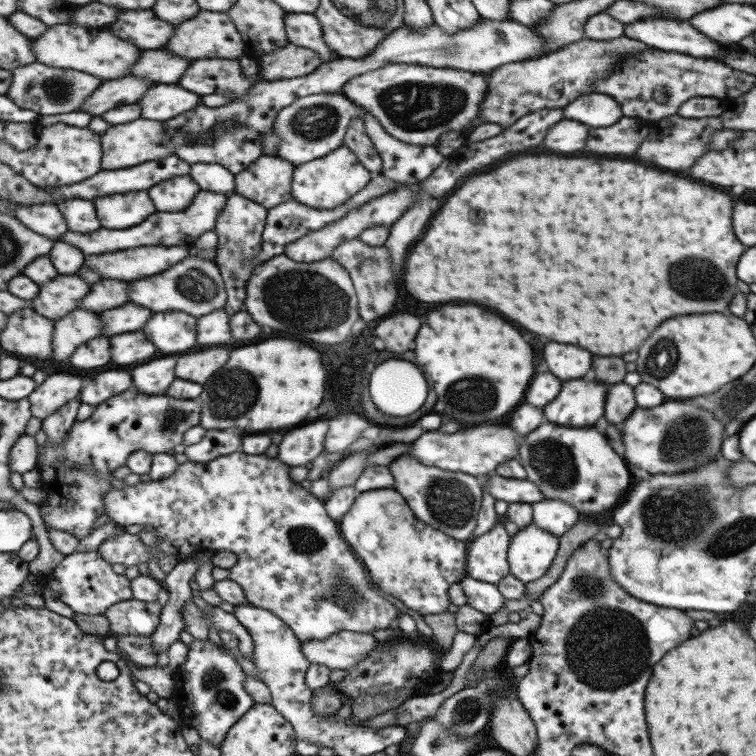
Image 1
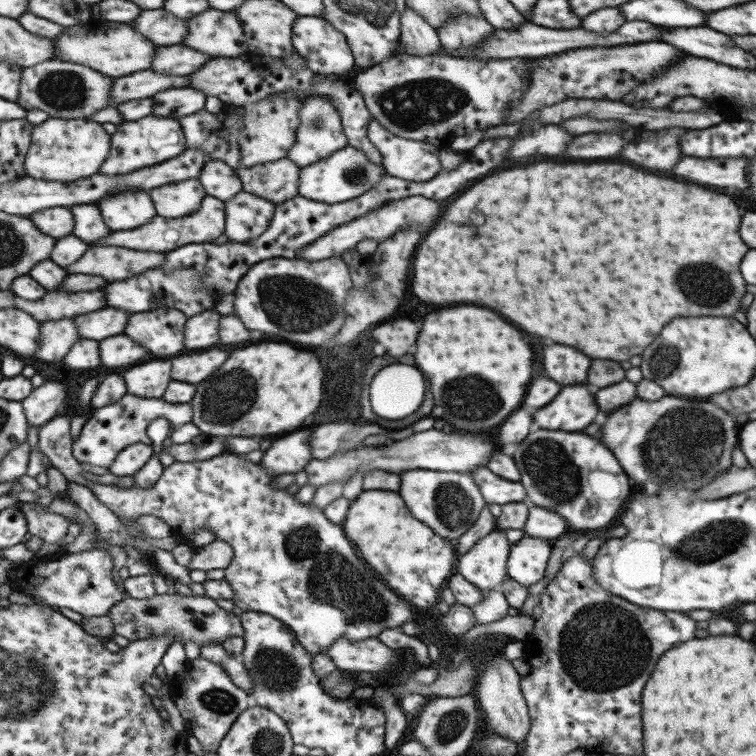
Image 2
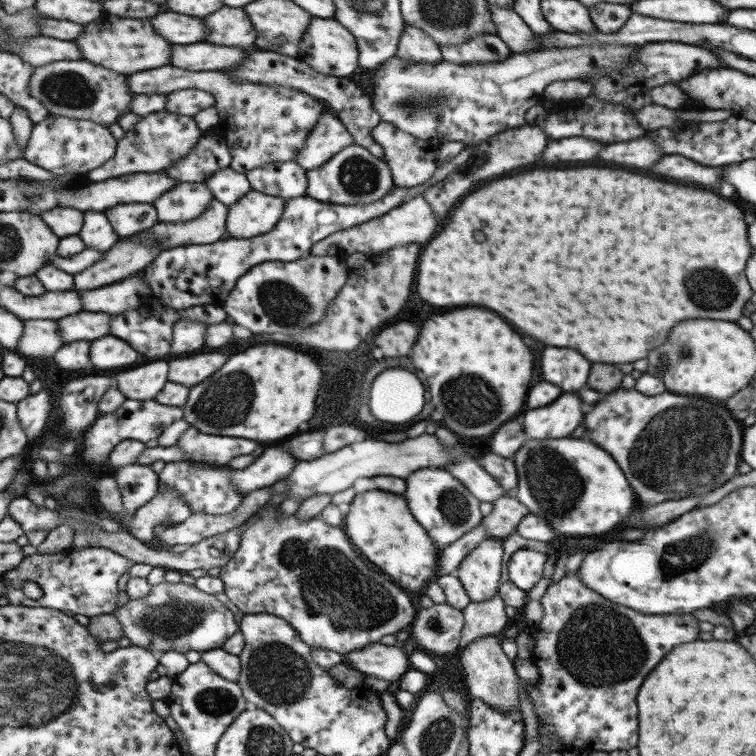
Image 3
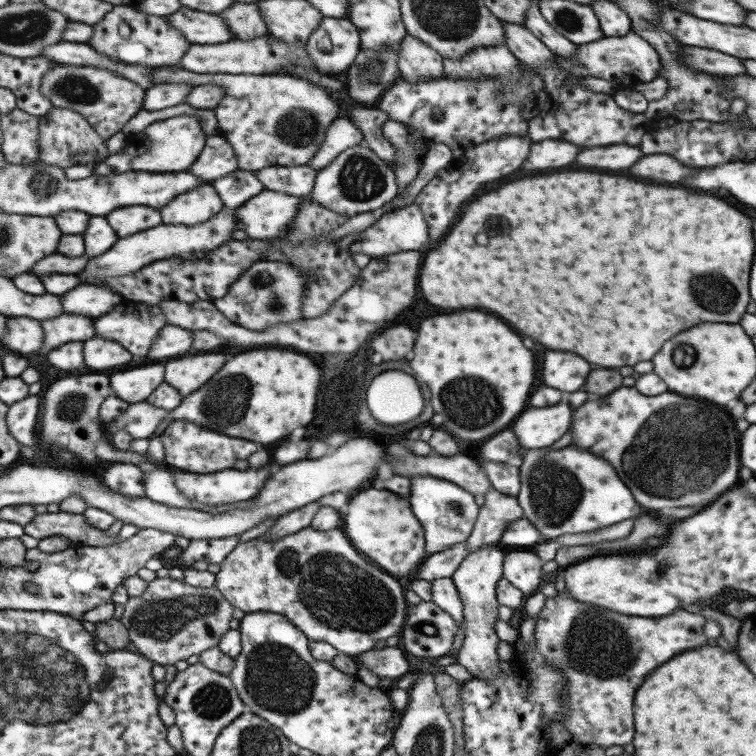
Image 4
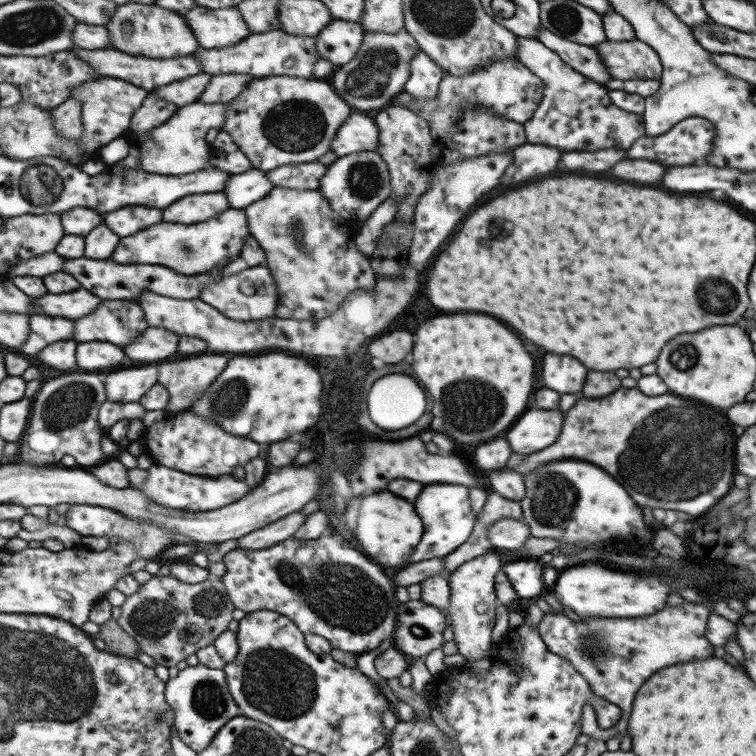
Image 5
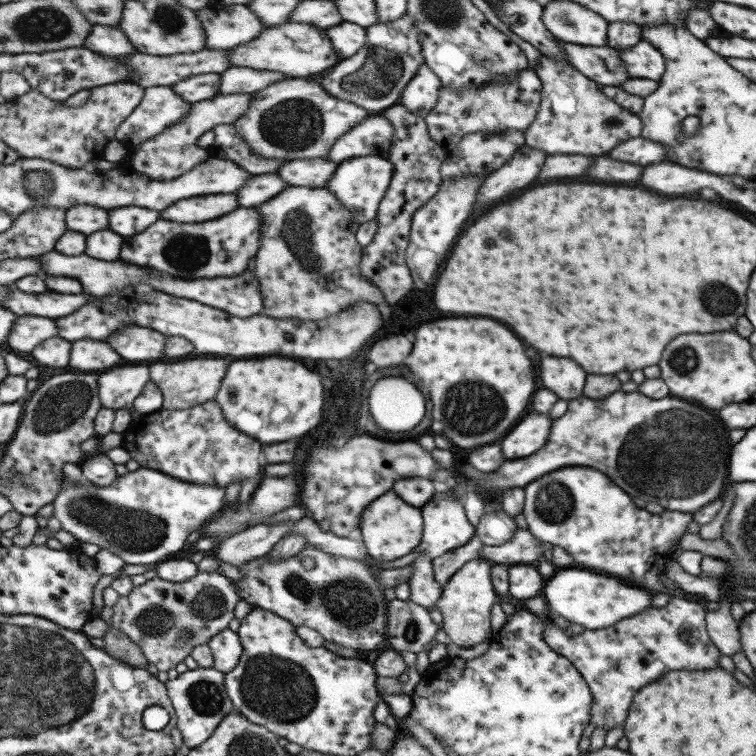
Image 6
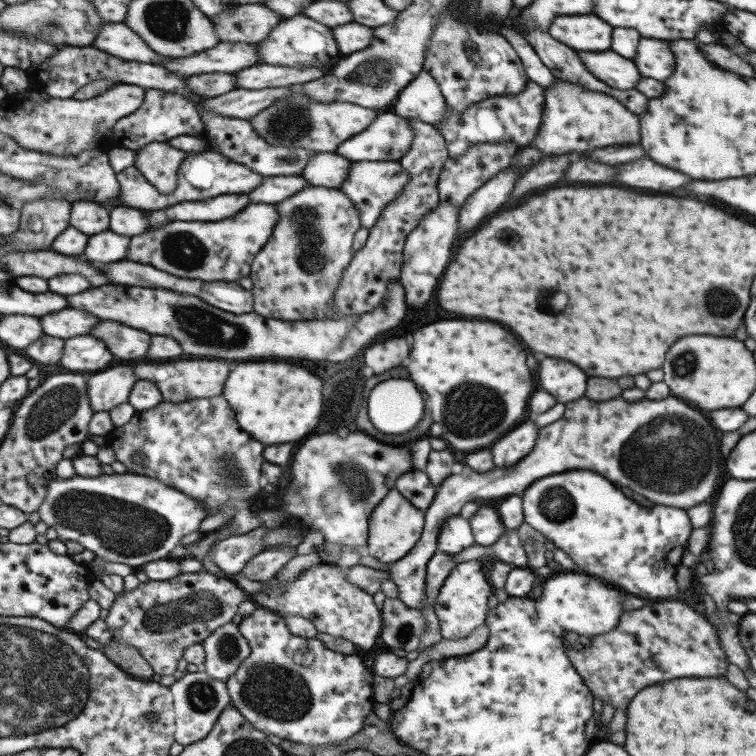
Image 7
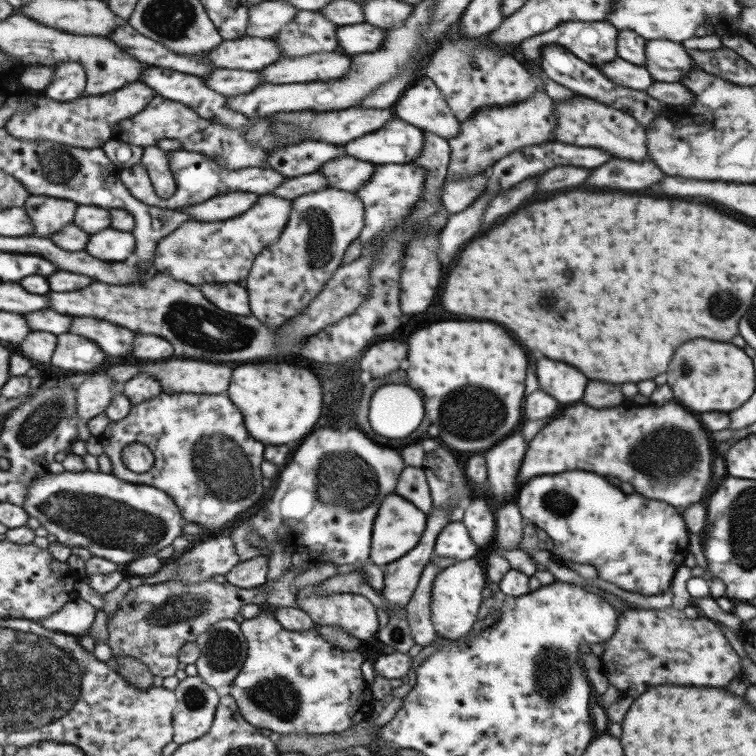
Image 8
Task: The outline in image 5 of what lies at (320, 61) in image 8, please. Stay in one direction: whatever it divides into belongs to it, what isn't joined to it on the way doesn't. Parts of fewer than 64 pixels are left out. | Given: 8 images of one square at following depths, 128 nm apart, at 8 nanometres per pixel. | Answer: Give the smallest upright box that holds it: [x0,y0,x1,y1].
[197,74,253,104]

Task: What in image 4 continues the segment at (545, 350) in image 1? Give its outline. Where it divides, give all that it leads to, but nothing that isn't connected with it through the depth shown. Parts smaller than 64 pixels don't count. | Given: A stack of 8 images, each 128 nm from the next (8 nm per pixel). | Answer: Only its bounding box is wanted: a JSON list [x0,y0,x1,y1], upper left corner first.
[541,350,591,392]

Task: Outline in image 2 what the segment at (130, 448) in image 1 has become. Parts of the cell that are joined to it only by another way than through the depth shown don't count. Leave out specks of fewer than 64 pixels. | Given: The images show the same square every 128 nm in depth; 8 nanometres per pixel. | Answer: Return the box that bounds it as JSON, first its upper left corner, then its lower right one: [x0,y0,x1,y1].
[70,393,191,469]

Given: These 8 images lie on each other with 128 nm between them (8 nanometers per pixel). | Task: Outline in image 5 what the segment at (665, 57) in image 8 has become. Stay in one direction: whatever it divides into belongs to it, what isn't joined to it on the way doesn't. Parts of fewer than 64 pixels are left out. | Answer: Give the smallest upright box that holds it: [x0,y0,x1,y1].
[594,40,661,80]

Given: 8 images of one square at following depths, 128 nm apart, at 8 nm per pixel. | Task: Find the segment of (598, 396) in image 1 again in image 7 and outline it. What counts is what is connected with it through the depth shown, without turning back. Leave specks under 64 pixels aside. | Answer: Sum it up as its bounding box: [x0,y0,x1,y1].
[489,420,537,468]

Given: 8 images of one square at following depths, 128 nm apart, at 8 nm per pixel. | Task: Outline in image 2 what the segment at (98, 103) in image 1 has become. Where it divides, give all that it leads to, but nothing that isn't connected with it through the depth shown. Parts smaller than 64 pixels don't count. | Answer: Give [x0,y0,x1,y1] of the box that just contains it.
[109,70,187,106]

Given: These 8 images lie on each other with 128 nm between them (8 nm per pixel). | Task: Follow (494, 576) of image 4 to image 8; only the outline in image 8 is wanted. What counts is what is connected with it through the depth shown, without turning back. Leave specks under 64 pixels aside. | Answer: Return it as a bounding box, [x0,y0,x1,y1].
[429,559,485,639]

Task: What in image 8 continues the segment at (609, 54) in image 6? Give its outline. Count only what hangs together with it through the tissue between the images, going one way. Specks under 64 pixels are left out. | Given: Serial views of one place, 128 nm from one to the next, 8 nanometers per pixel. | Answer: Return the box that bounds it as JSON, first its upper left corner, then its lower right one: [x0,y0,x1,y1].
[598,58,653,91]

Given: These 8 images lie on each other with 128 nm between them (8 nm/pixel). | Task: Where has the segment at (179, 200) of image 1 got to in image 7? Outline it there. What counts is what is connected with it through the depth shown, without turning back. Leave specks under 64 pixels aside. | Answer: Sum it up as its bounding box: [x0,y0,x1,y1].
[165,194,247,222]

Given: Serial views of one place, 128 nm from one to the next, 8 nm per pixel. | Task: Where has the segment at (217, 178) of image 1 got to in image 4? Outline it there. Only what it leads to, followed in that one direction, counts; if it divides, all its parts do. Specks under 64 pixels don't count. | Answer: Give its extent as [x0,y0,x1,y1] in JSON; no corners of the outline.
[213,169,265,208]

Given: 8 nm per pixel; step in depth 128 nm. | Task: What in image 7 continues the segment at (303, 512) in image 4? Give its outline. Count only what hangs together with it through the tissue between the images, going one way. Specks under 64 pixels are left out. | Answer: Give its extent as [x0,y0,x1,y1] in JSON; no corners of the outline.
[206,527,266,577]

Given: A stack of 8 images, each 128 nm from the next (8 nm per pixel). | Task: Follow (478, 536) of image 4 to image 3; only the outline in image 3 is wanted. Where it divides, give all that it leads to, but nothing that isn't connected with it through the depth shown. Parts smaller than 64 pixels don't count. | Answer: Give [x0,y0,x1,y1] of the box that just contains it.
[481,495,528,540]

